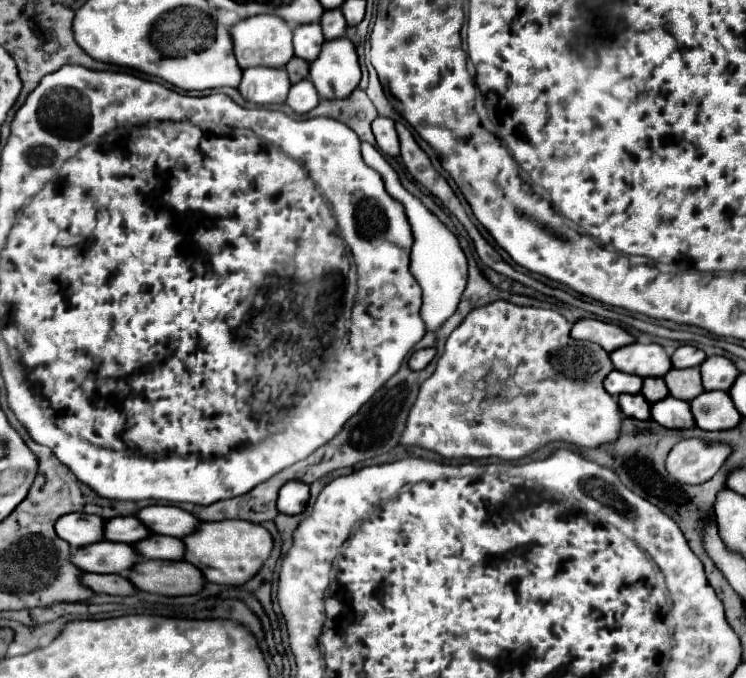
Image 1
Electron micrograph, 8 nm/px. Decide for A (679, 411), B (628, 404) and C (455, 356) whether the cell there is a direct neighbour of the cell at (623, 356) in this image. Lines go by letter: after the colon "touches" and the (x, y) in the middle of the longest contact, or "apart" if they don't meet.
A: apart
B: apart
C: touches (611, 361)

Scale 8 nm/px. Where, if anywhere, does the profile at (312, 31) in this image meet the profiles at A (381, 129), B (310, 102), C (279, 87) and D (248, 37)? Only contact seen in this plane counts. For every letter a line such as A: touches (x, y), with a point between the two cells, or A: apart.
A: apart
B: apart
C: apart
D: touches (292, 42)

